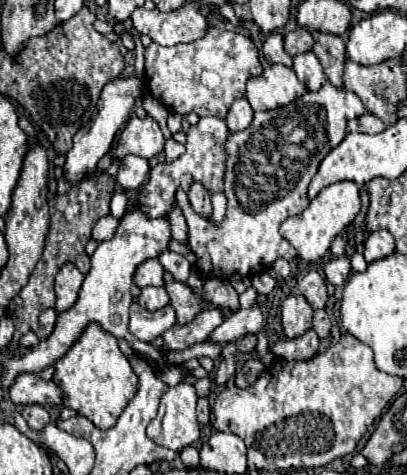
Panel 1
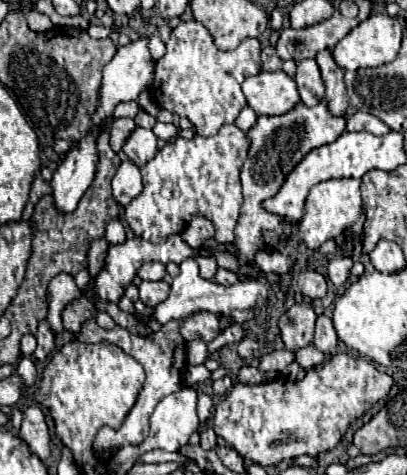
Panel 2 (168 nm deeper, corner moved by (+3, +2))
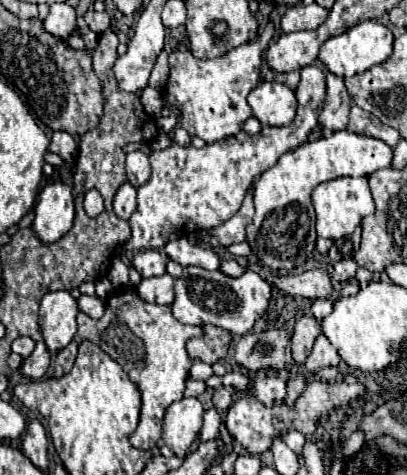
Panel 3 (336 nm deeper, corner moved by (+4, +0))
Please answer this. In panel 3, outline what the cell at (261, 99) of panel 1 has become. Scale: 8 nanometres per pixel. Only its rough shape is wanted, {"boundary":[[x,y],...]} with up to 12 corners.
{"boundary":[[259,83],[249,95],[253,115],[287,127],[297,109],[283,83]]}

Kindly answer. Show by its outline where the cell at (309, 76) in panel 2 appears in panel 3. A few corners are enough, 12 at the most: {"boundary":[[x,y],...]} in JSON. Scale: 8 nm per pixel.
{"boundary":[[325,73],[297,115],[203,149],[151,153],[125,251],[231,219],[253,181],[319,127]]}

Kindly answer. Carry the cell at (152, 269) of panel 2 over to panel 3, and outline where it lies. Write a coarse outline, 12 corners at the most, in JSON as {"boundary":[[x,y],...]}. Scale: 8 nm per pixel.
{"boundary":[[151,249],[139,251],[133,267],[141,277],[165,273],[165,257]]}

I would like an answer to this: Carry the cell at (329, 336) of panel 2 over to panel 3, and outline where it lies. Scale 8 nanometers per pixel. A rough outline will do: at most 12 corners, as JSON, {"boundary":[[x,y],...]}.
{"boundary":[[319,335],[305,367],[317,373],[337,367],[339,359],[325,335]]}

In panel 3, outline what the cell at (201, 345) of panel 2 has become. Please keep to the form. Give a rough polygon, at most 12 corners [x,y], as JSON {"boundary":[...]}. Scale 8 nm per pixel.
{"boundary":[[199,359],[191,365],[191,379],[207,381],[211,367]]}

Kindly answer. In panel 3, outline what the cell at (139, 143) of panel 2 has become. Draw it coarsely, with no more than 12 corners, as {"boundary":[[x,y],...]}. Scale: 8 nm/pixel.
{"boundary":[[127,153],[127,181],[133,187],[147,183],[149,157]]}

